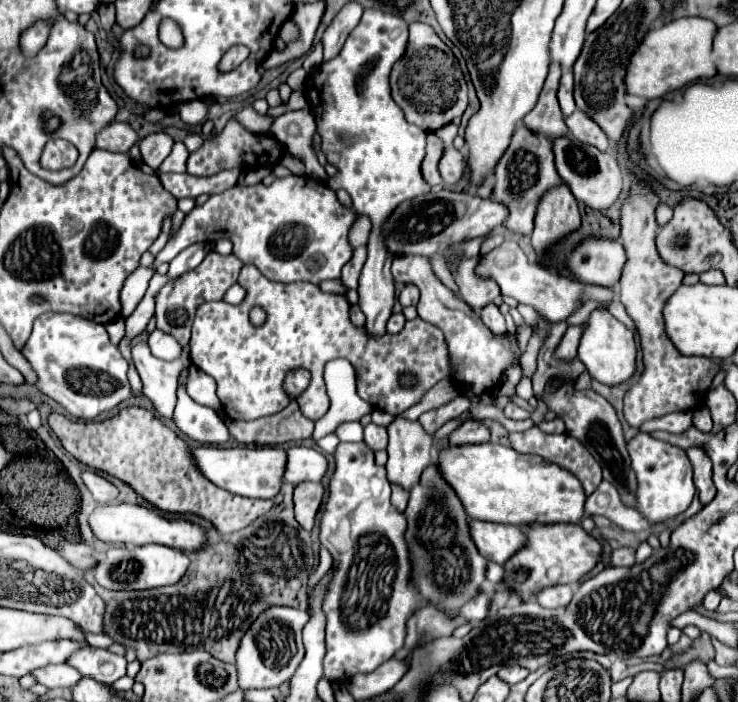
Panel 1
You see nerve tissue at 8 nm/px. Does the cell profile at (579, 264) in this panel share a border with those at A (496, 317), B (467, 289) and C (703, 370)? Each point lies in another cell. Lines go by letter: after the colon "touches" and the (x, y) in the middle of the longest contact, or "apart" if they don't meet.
A: apart
B: apart
C: touches (624, 262)

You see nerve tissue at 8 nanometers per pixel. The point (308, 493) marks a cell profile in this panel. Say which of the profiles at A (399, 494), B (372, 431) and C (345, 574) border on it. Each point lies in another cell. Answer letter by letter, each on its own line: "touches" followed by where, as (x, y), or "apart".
A: apart
B: apart
C: touches (323, 499)

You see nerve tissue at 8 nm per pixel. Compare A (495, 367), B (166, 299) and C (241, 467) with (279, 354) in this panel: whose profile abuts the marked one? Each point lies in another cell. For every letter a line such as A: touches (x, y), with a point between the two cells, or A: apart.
A: touches (444, 339)
B: touches (212, 300)
C: apart

